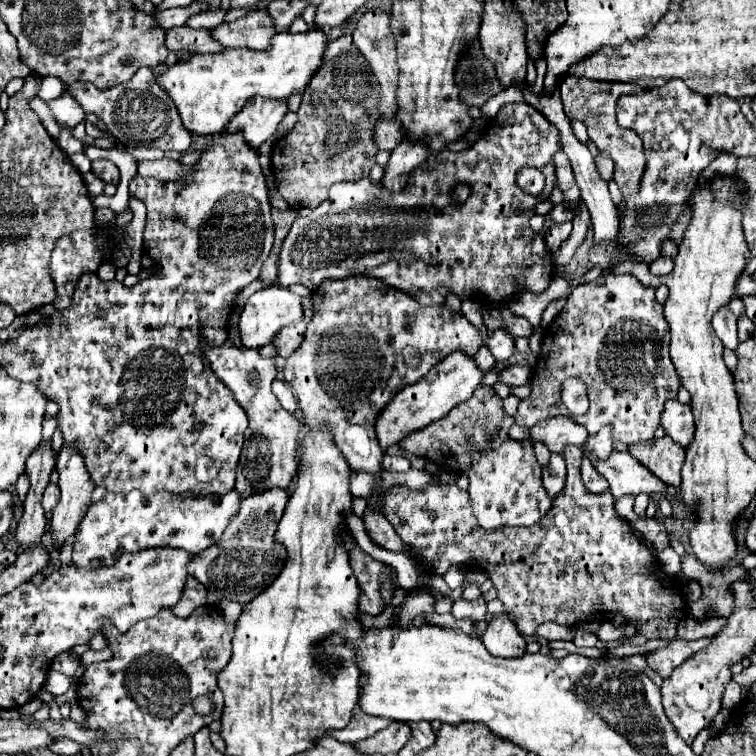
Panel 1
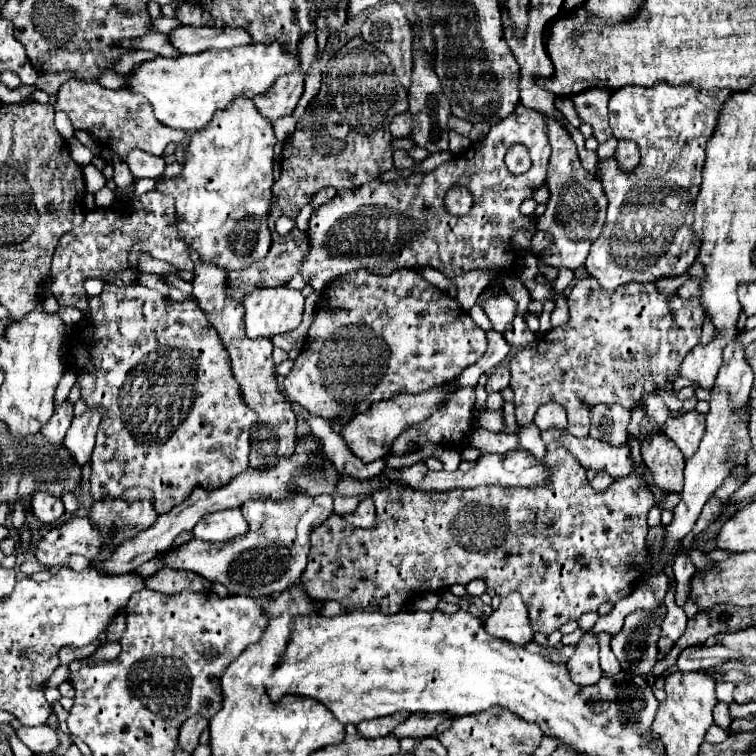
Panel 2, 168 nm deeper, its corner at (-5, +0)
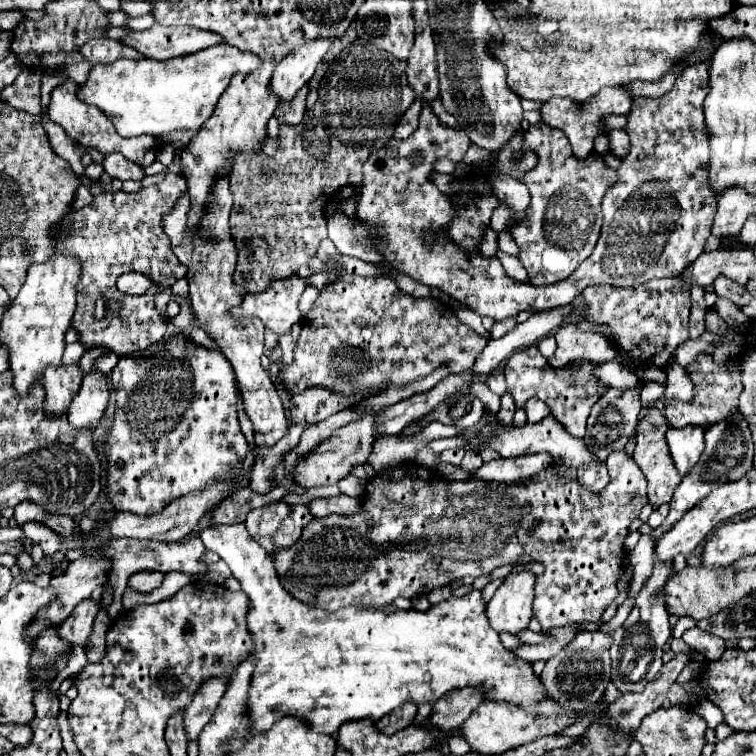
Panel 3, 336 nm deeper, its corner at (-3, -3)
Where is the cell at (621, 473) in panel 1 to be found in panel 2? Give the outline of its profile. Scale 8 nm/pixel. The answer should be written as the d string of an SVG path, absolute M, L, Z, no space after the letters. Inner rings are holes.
M548 428L540 432L544 444L550 442L560 442L572 456L582 462L584 468L598 468L606 470L612 478L628 476L628 472L634 470L630 448L624 446L610 446L600 440L592 440L590 436L586 438L576 438L568 430L558 430L558 428Z

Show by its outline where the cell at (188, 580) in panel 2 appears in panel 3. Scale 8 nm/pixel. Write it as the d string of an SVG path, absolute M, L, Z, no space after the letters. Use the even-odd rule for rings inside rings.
M140 571L128 579L128 585L136 591L150 593L150 591L158 589L162 585L162 581L164 581L164 575L160 571Z

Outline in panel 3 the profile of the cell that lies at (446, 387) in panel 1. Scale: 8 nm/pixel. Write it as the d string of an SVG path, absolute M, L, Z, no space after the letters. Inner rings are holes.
M364 415L358 421L352 421L332 433L330 439L322 441L310 455L298 461L298 467L294 471L294 479L302 487L318 487L318 485L336 485L342 477L350 475L350 471L358 465L368 463L368 455L376 443L376 415Z

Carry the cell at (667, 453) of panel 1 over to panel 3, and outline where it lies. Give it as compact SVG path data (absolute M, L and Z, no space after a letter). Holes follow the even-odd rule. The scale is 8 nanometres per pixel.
M656 407L646 409L644 419L636 427L636 449L634 449L634 455L632 457L638 463L638 467L642 469L646 481L648 481L648 501L654 507L658 507L662 503L670 503L672 493L674 493L674 489L678 487L678 483L682 479L678 475L676 467L674 467L674 461L670 459L670 451L668 451L668 445L666 445L666 439L664 439L666 429L668 429L666 417Z

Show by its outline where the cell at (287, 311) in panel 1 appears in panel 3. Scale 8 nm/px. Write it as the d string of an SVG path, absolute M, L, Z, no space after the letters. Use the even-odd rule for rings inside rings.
M298 275L282 279L282 283L274 283L274 287L268 291L246 295L236 307L234 317L258 317L262 319L264 327L276 335L290 333L290 327L302 319L298 311L298 299L304 287L306 283Z

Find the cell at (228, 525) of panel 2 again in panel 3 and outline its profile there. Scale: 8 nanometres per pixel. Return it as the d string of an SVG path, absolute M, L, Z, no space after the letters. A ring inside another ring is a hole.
M244 523L236 525L214 525L206 527L200 533L206 549L218 553L218 557L230 567L232 575L242 583L242 591L252 601L248 611L248 629L256 641L252 655L256 657L256 667L250 683L250 717L254 719L252 731L266 731L272 727L276 719L282 715L298 715L314 725L314 729L324 733L338 733L340 725L346 721L370 719L376 723L386 713L398 709L402 703L436 703L448 691L462 687L478 687L486 701L494 703L514 703L518 707L526 707L534 717L562 717L568 715L572 719L594 717L594 721L614 727L618 731L618 721L608 713L608 703L598 701L586 711L570 711L546 695L540 677L532 671L532 665L524 659L516 659L516 655L502 647L498 633L488 625L486 605L480 599L480 591L472 591L466 597L454 597L440 605L430 607L428 611L404 611L394 605L376 609L376 607L344 607L334 613L310 607L294 599L282 583L278 583L278 575L274 565L270 563L264 549L248 535Z

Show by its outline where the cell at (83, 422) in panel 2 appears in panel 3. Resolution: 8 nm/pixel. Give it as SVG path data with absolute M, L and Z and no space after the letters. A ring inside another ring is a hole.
M88 373L82 379L78 395L70 403L68 421L74 429L96 429L110 399L108 379L100 373Z

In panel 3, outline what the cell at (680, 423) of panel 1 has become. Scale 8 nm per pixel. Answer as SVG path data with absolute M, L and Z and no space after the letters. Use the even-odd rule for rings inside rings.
M668 427L666 441L670 447L670 455L680 475L686 475L690 467L700 459L704 451L704 431L702 427Z

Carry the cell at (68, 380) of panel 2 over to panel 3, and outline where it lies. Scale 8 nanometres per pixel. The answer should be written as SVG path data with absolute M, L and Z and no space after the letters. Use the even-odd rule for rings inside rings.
M70 343L64 351L64 359L62 359L62 365L78 365L82 355L86 353L86 347L82 343Z

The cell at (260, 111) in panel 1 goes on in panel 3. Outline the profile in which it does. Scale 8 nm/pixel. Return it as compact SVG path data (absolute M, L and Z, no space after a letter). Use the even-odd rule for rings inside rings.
M320 39L306 43L298 49L292 49L278 63L268 87L270 93L276 95L280 101L292 101L298 89L312 79L318 63L324 59L330 45L332 45L330 39Z

